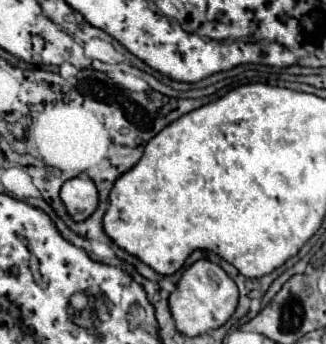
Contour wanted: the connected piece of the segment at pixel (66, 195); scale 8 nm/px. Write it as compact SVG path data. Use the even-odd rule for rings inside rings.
M74 177L62 185L60 199L74 221L84 221L94 213L98 205L98 191L92 179Z

